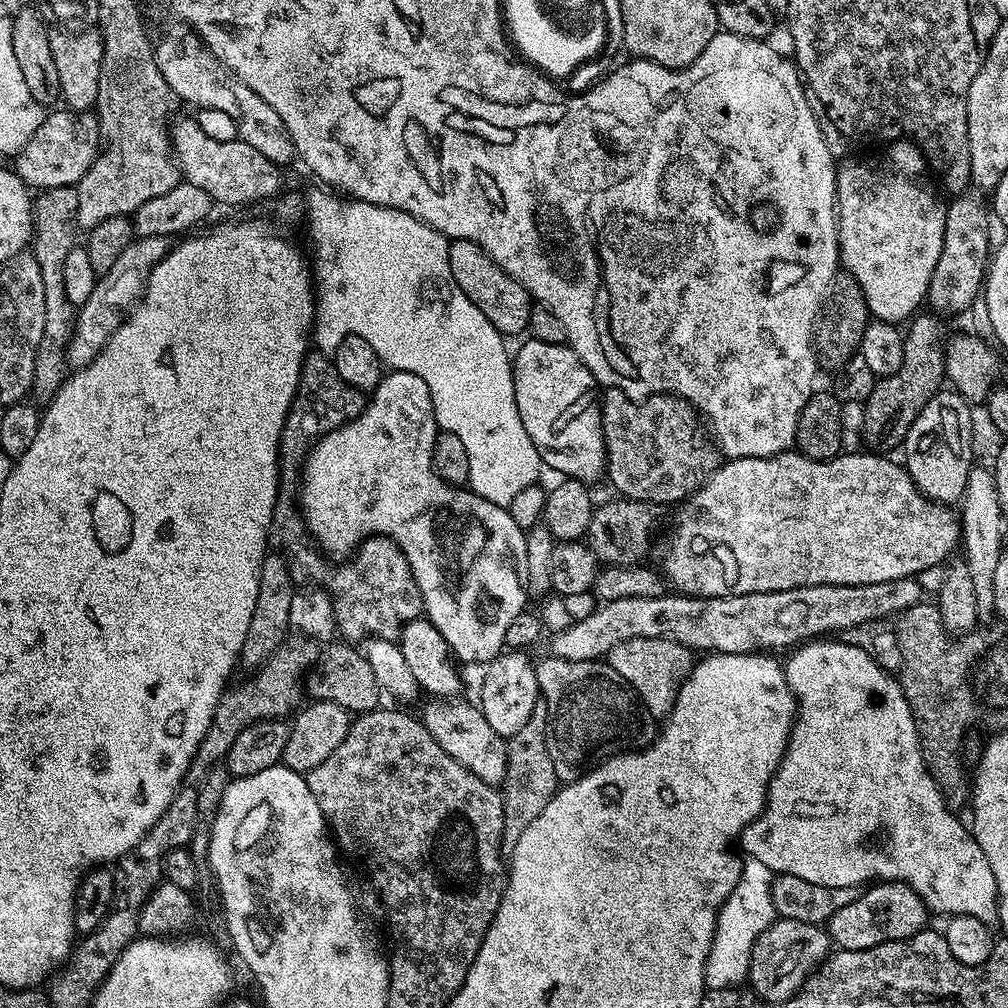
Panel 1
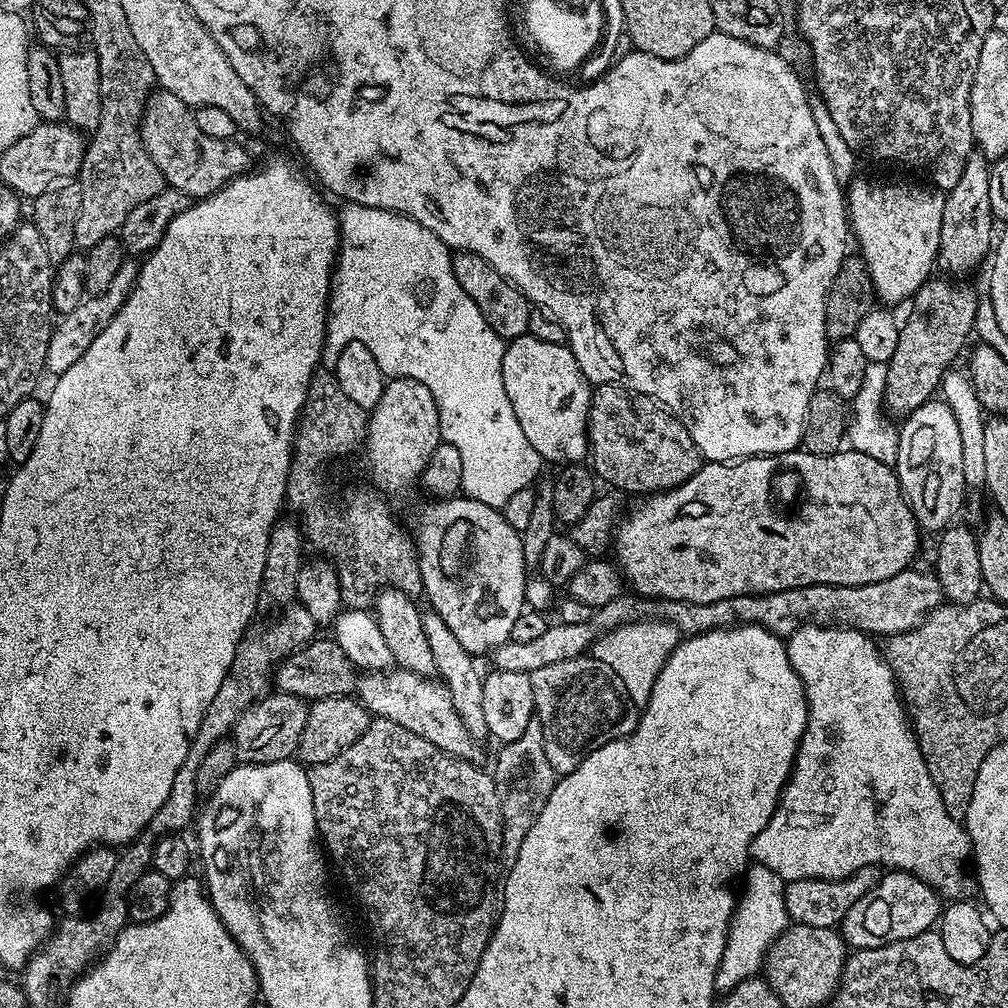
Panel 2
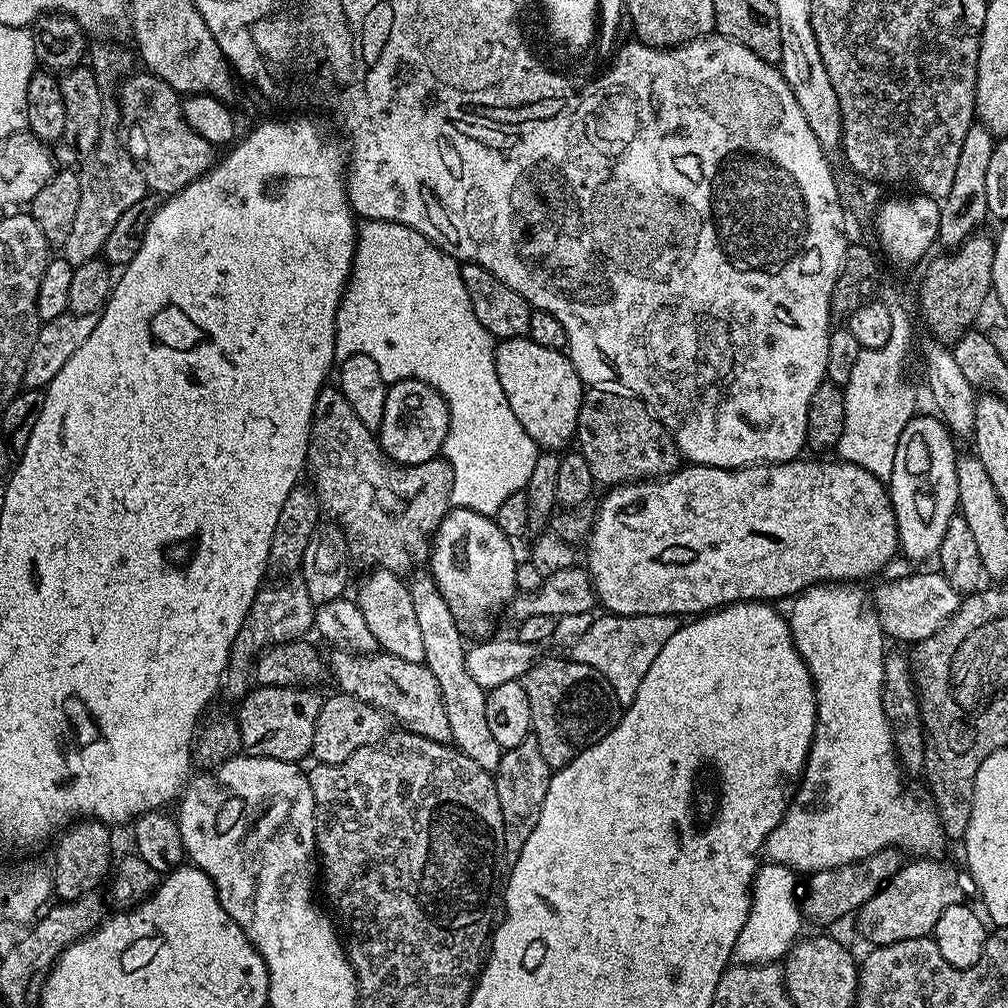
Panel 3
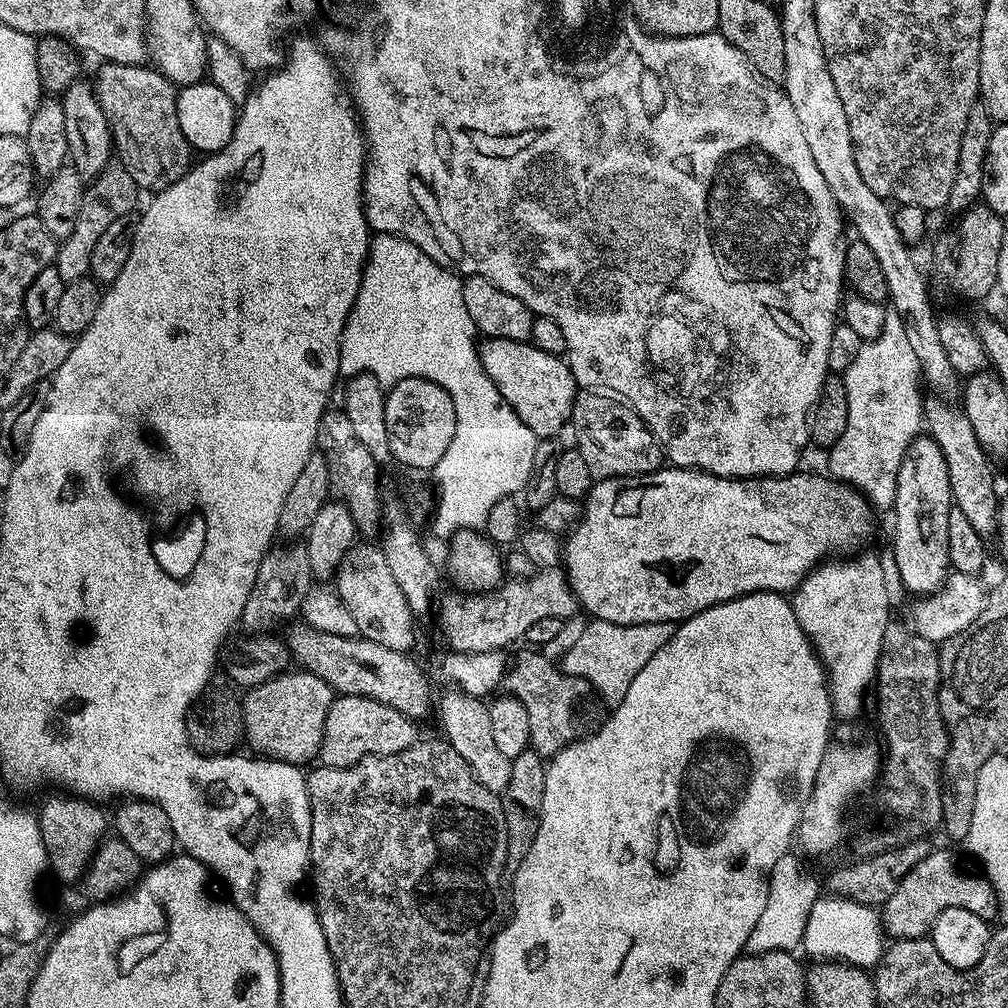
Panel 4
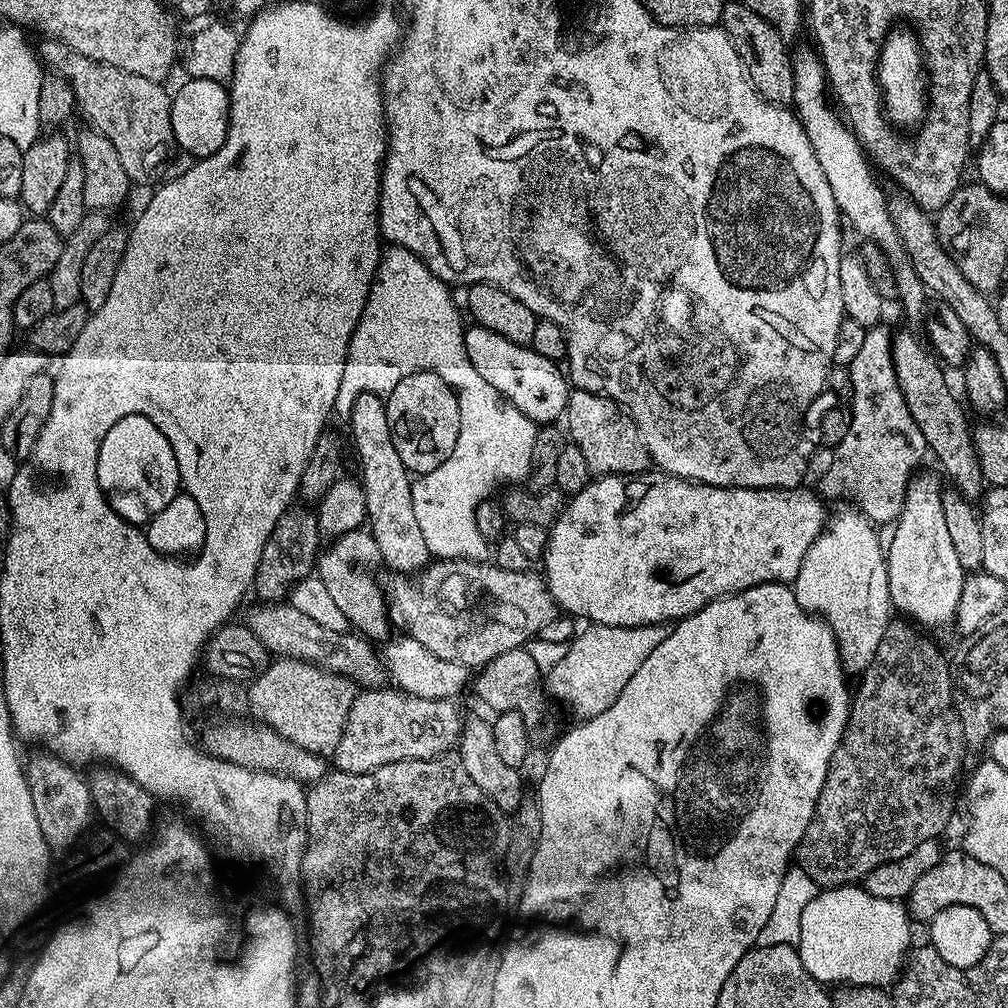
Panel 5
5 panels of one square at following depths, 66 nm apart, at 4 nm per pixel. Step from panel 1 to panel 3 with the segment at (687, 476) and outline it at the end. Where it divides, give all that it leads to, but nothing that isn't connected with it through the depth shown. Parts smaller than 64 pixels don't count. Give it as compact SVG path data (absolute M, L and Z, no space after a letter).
M592 386L585 391L574 440L590 465L590 474L600 486L663 478L672 475L682 464L671 432L656 419L653 409L631 394L604 386Z

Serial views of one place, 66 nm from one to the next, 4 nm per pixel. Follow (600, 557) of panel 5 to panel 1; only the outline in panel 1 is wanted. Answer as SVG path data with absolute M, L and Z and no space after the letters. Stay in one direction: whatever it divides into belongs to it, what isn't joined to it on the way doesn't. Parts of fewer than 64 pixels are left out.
M789 450L787 452L779 452L777 456L763 456L762 458L732 458L727 462L721 463L716 471L709 476L700 489L687 500L679 505L680 513L676 516L676 521L672 524L672 533L668 536L668 545L664 548L664 570L662 568L662 576L669 585L673 584L677 593L685 596L737 596L738 594L754 594L755 592L773 592L774 590L794 590L802 586L818 586L819 584L889 584L892 580L906 580L909 578L919 577L919 572L924 572L927 568L932 568L935 564L943 565L945 561L953 555L952 551L957 551L958 545L962 540L962 527L959 519L951 512L951 507L943 504L938 504L934 500L925 500L924 495L916 488L916 483L910 478L907 468L903 463L892 460L887 460L887 455L873 454L871 451L863 450L864 452L848 452L845 451L839 456L835 456L832 460L812 460L809 456L804 456L799 450Z

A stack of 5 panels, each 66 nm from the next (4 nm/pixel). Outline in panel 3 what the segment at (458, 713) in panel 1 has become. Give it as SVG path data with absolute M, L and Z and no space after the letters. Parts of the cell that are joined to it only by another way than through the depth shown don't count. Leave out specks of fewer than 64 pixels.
M336 650L333 653L333 656L330 656L330 676L333 681L336 679L336 684L340 687L337 689L343 695L353 696L370 706L374 706L395 723L397 720L400 723L397 725L405 732L413 732L439 744L447 744L451 741L450 722L446 718L446 710L442 702L442 690L438 686L438 678L434 678L434 674L430 674L427 664L406 662L406 658L391 656L389 652L383 650L377 650L371 654L347 650Z

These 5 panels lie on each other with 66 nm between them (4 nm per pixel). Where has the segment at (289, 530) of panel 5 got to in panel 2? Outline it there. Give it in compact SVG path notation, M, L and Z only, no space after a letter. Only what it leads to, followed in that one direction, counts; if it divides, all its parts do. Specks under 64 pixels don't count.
M296 602L283 609L282 616L288 620L280 620L277 624L270 625L264 633L249 631L240 641L240 649L234 654L234 662L230 662L230 670L226 674L226 678L222 678L222 686L218 686L218 694L214 694L214 702L210 702L206 714L198 726L195 738L189 743L188 753L182 766L178 770L178 774L174 774L174 786L170 786L170 794L166 794L166 802L162 806L158 806L158 814L154 814L154 818L148 823L147 835L159 838L169 834L180 834L185 831L184 827L188 823L190 825L193 823L198 812L198 802L196 804L198 762L202 762L202 758L206 758L206 750L210 750L210 746L214 746L231 733L236 720L251 704L266 695L276 665L285 660L291 652L297 652L298 649L304 647L306 643L304 628L292 620L307 621L307 610Z

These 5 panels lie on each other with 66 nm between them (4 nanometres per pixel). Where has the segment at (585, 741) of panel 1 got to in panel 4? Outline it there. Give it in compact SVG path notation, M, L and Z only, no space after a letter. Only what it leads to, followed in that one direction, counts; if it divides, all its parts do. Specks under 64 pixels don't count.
M528 650L508 665L508 674L504 678L503 691L517 696L526 706L530 718L530 748L541 758L557 756L563 748L582 740L601 723L601 701L591 684L581 677L569 676L556 660L547 660L543 651Z

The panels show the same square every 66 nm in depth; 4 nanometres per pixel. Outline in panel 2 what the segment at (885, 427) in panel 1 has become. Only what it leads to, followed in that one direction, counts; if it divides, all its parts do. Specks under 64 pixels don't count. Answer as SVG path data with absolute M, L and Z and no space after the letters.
M952 278L936 279L928 279L912 297L910 301L912 313L902 320L894 358L887 363L883 411L892 418L909 416L911 412L918 410L918 406L922 406L927 400L937 395L940 380L944 373L955 365L952 363L955 362L960 347L967 342L968 335L971 334L972 327L976 324L976 311L980 308L980 300L976 297L975 290L970 285L964 284L968 282L957 282Z

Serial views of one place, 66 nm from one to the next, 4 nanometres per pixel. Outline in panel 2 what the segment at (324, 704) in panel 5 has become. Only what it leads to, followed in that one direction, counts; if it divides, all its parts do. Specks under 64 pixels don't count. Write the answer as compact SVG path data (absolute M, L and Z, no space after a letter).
M279 690L269 691L251 704L232 727L230 739L236 745L236 759L242 764L269 764L293 759L306 727L309 701Z

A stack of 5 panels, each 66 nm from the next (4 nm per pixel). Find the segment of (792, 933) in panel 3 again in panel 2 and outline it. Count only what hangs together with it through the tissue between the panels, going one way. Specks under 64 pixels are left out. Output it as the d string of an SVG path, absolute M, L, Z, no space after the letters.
M757 863L747 869L747 876L744 892L742 888L736 909L732 911L726 950L722 954L719 968L716 969L716 991L720 994L727 994L744 980L753 979L764 967L764 956L768 953L769 946L790 927L784 897L784 879L774 874L774 870Z

